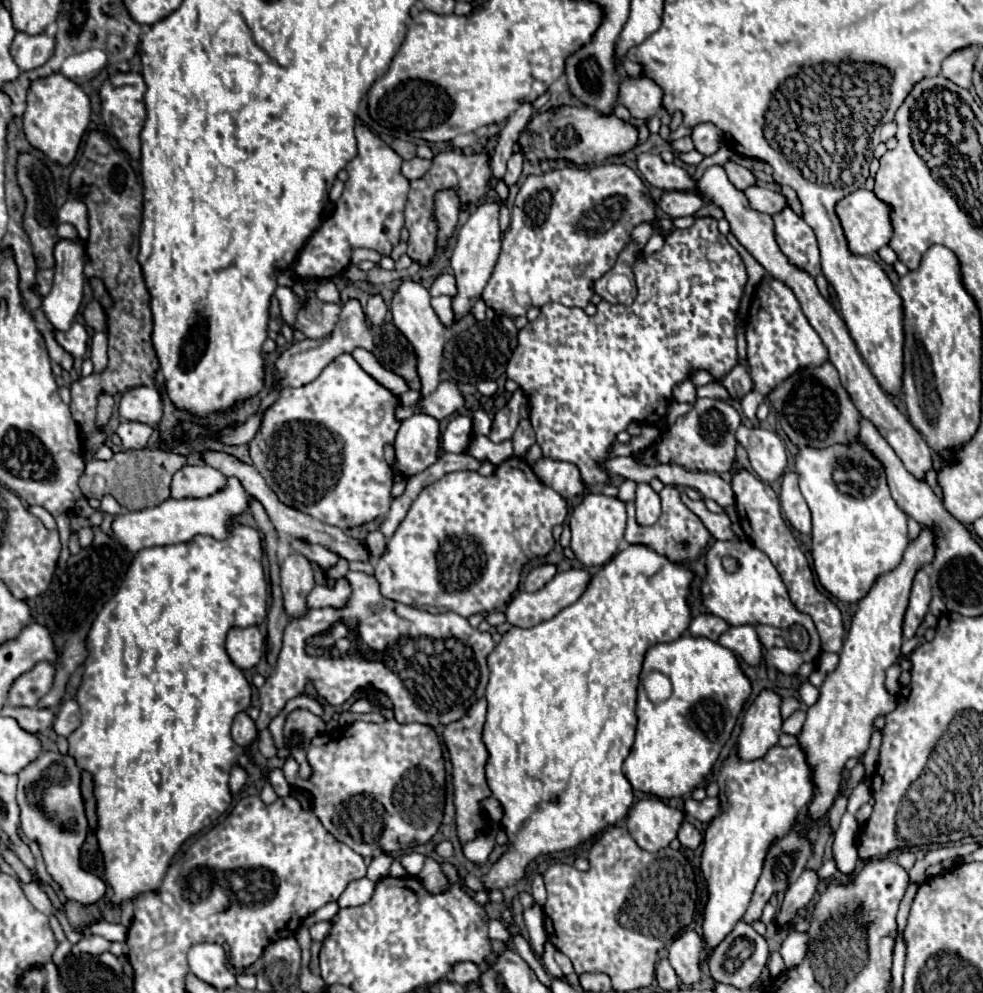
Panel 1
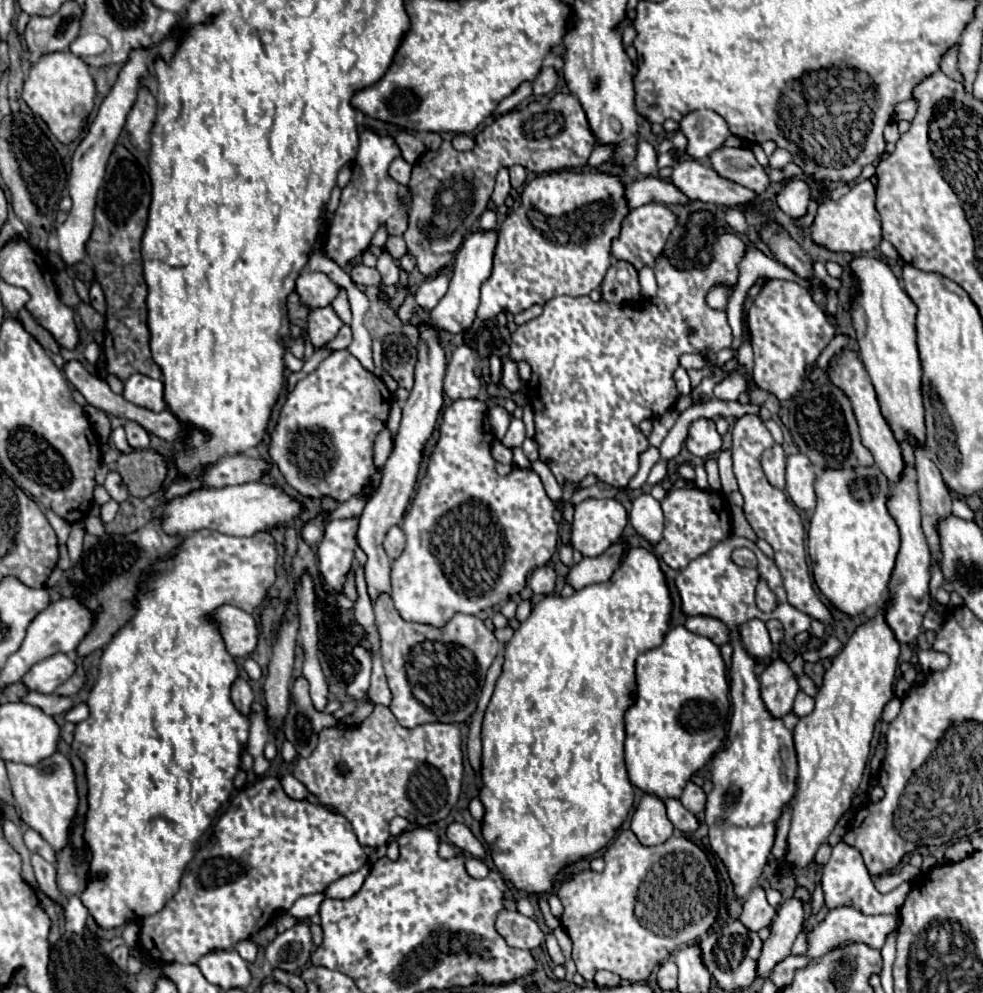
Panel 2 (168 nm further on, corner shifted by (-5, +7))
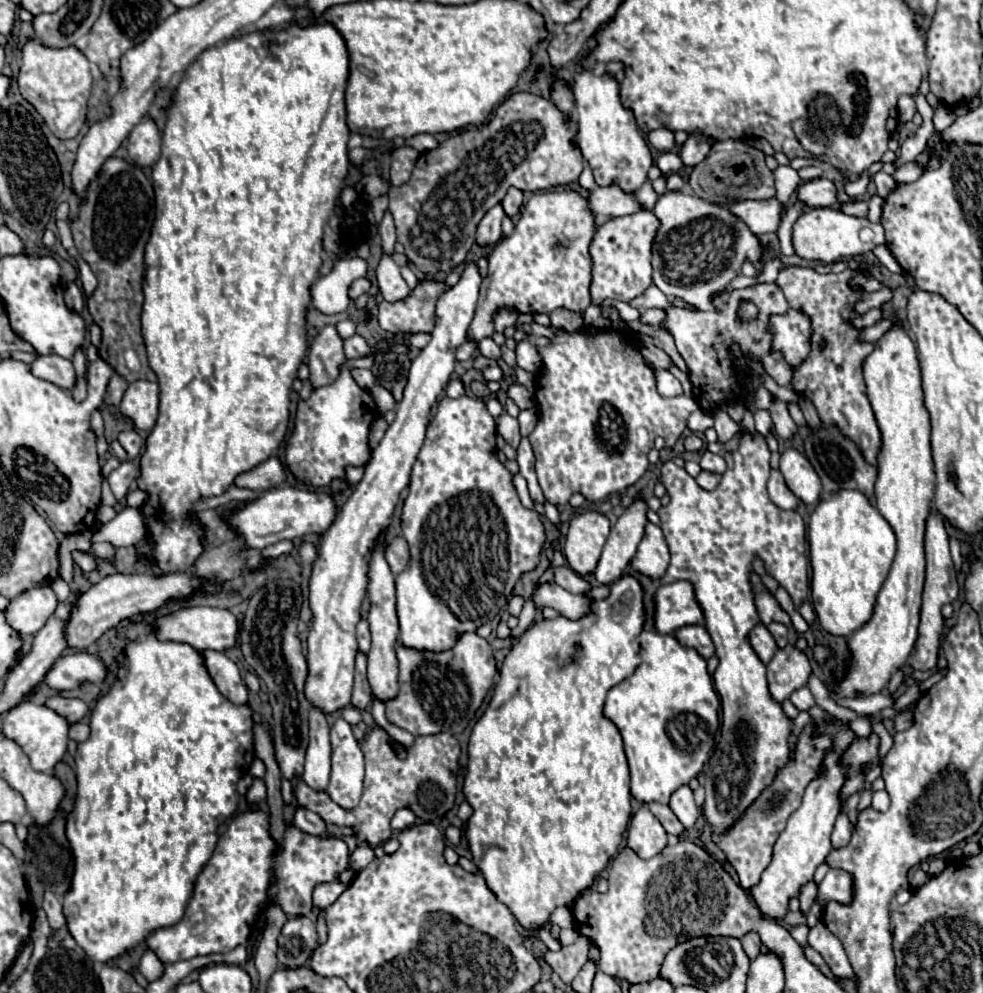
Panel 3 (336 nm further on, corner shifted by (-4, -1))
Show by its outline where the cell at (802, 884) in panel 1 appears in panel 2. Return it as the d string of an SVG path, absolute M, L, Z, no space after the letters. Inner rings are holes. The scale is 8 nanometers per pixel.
M789 897L779 905L777 917L771 923L771 935L763 943L763 951L757 963L759 977L769 977L773 965L789 955L795 937L803 931L803 915L803 903L795 897Z

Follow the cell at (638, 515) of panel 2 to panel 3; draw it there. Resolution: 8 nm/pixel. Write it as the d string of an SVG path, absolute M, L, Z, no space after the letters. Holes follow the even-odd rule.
M648 523L644 537L638 545L638 551L634 555L634 559L630 561L630 567L638 573L638 575L646 575L650 579L660 579L666 569L668 569L668 545L664 541L662 529L658 525Z

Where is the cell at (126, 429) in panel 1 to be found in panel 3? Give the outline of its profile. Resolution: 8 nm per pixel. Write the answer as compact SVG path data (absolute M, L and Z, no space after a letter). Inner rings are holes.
M134 429L122 431L122 433L118 435L118 441L120 441L120 445L126 449L126 453L128 453L128 459L130 459L130 461L138 457L138 453L140 453L140 449L142 449L142 445L144 445L142 437L140 437Z

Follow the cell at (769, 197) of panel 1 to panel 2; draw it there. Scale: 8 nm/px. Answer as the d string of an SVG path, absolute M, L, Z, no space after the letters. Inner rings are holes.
M801 179L789 181L789 183L777 193L777 197L775 197L777 207L779 207L783 213L787 213L789 217L793 217L793 219L805 215L809 201L811 201L811 189L809 189L809 185L807 185L805 181L801 181Z

